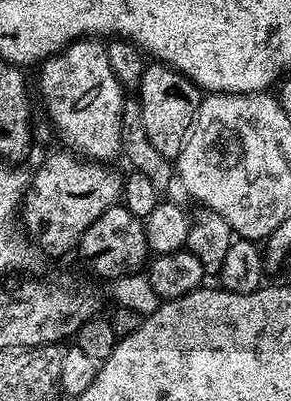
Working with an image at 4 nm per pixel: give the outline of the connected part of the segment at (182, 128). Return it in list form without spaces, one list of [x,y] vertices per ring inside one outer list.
[[[150,62],[146,66],[139,86],[139,100],[142,105],[144,128],[151,139],[151,144],[170,161],[181,156],[185,138],[197,119],[203,92],[196,83],[186,79],[182,71],[167,67],[163,63]]]

